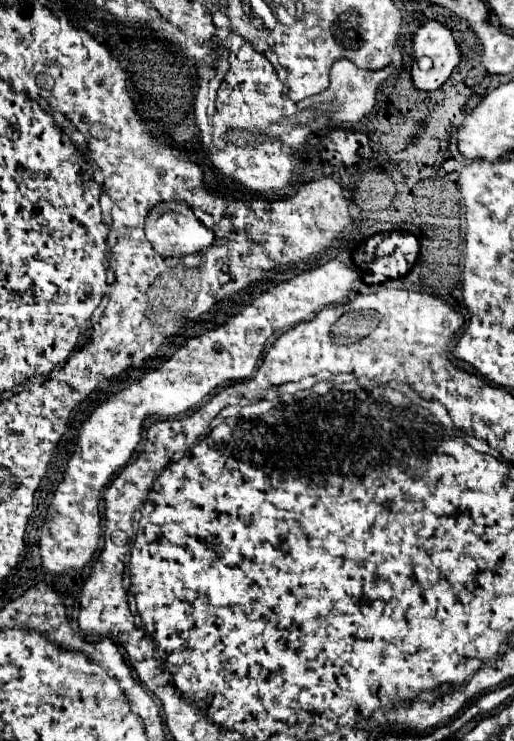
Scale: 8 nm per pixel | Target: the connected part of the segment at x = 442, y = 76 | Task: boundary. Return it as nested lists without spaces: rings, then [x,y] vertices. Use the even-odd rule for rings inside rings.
[[[427,21],[413,35],[413,49],[415,57],[427,55],[433,59],[429,71],[421,71],[419,67],[413,67],[411,71],[415,87],[423,91],[439,89],[461,63],[461,49],[455,41],[455,31],[441,21]]]

